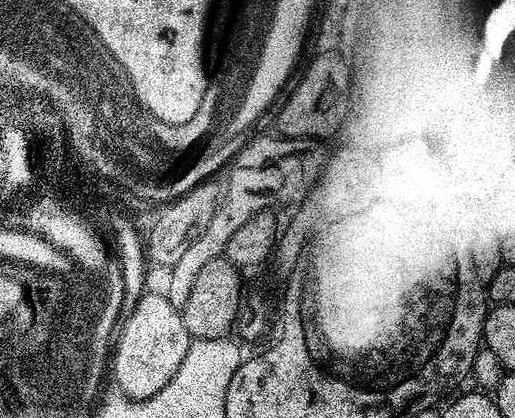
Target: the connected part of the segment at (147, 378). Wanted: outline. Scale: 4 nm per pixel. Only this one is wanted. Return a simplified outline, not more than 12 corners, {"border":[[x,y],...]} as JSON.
{"border":[[139,304],[112,350],[127,398],[160,392],[192,341],[177,307]]}

